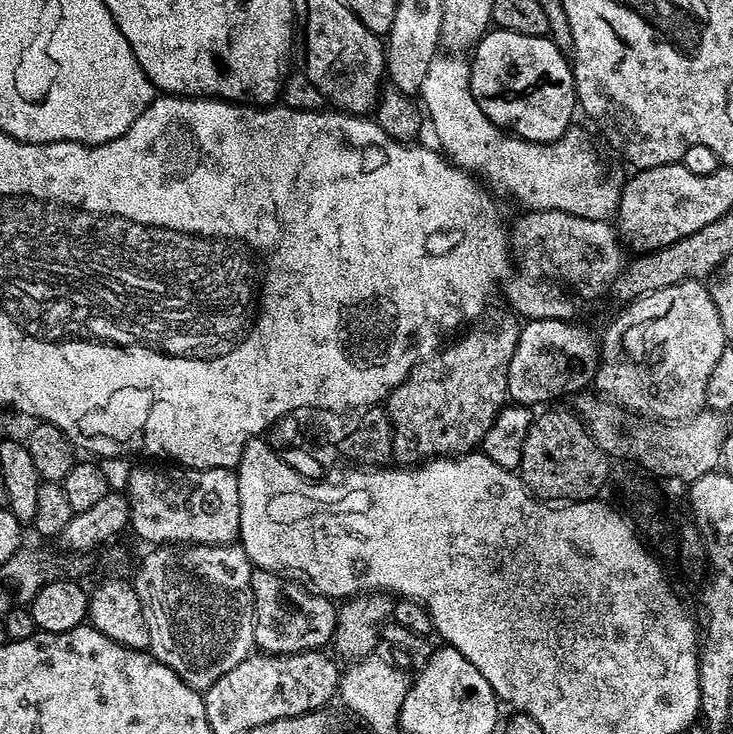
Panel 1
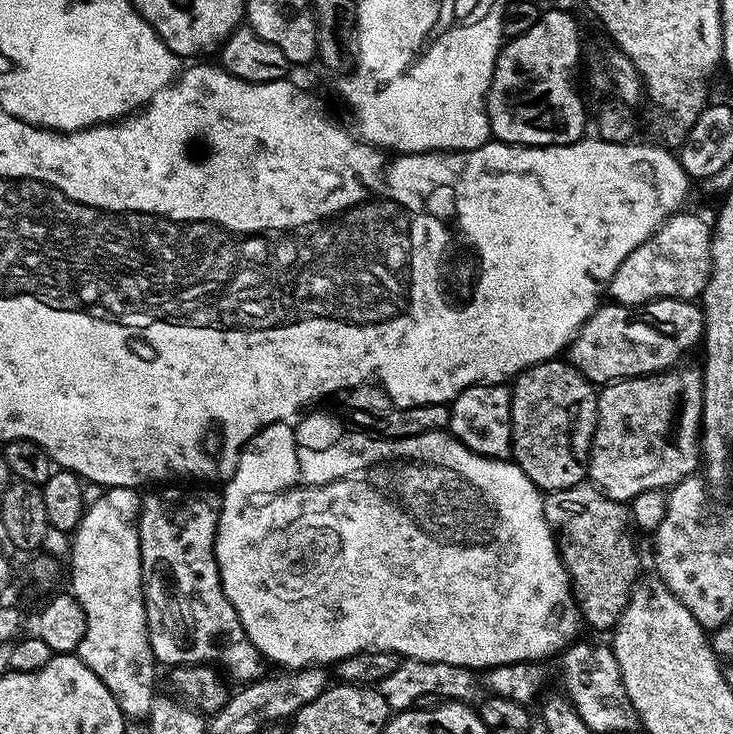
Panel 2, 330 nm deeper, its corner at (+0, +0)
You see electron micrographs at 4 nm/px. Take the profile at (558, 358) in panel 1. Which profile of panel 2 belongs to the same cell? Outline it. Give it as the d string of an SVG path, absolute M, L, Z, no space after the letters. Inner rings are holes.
M651 300L645 304L617 304L615 302L601 303L597 308L596 313L587 320L580 327L579 334L574 337L570 347L567 349L567 359L572 363L576 369L582 373L587 380L592 381L593 385L603 386L605 384L611 384L613 380L629 380L632 376L651 376L654 372L663 372L673 366L679 365L680 360L692 347L699 345L704 338L704 313L699 303L691 300Z

